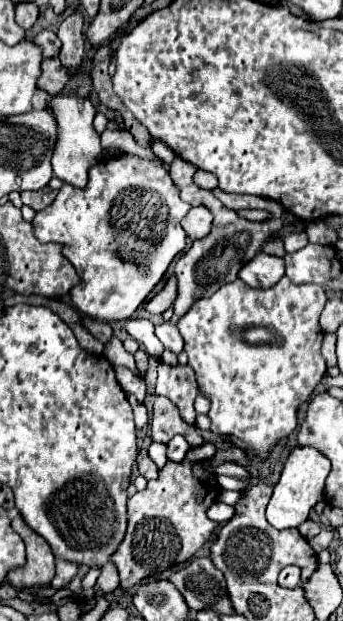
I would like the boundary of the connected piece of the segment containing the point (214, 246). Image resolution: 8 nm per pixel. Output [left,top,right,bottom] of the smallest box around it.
[169,158,281,318]

